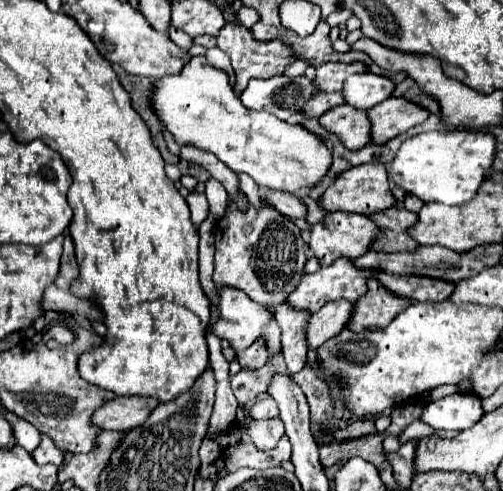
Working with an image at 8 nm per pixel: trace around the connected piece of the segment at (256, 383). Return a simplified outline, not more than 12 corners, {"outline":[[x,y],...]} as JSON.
{"outline":[[282,354],[260,370],[230,376],[232,392],[246,404],[266,390],[274,370],[286,372]]}

